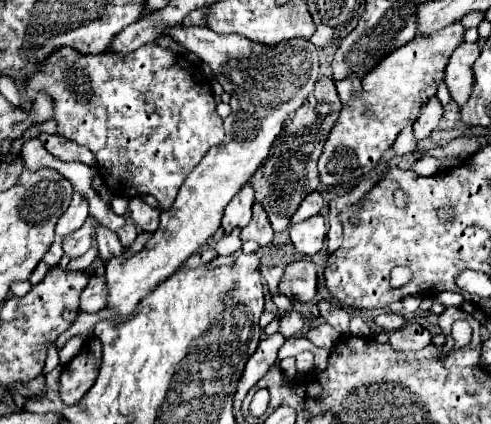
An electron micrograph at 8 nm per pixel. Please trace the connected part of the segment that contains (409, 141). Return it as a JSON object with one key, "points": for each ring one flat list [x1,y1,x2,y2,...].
{"points":[[407,126,403,132,398,135,397,140,395,140,392,146,396,155,413,153,416,149,416,140,414,139,412,127]]}

